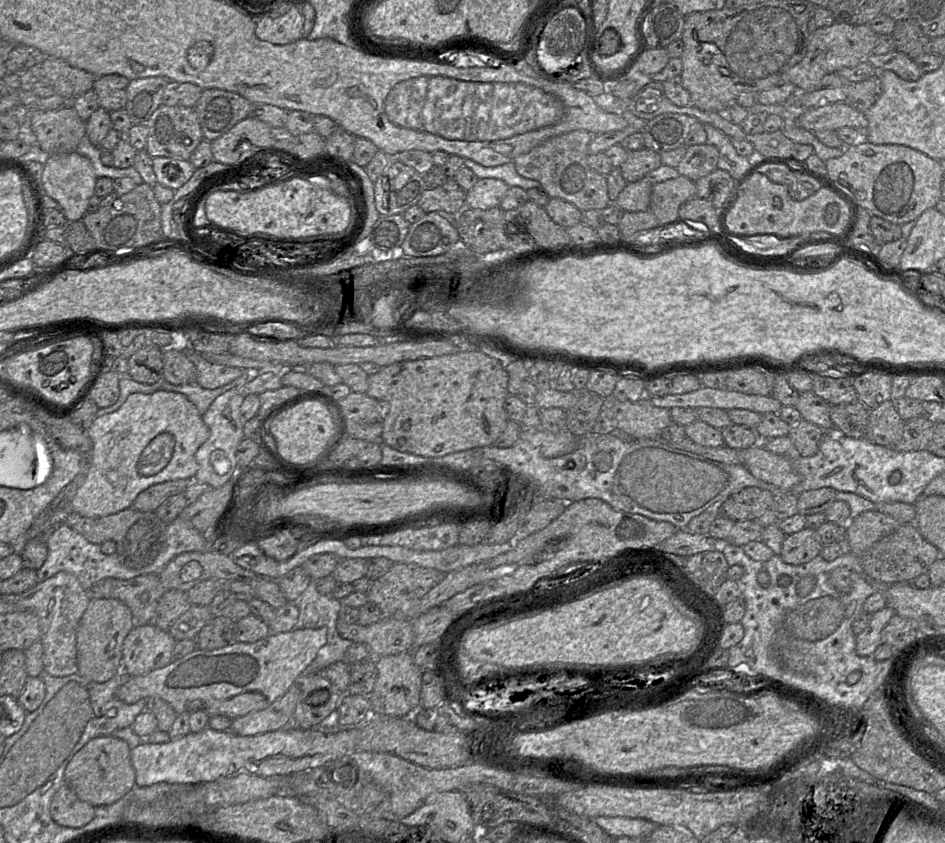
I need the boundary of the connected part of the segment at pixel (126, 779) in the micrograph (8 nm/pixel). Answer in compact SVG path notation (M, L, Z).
M114 735L91 739L66 766L65 783L81 800L95 807L113 804L136 786L136 773L131 761L131 747L126 741Z

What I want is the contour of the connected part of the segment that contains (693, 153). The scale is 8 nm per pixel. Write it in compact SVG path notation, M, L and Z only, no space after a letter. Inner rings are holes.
M710 144L687 148L686 154L676 168L679 175L696 182L717 169L719 151Z

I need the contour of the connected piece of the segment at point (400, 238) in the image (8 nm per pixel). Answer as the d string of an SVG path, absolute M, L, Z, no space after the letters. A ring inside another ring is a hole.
M403 215L382 216L375 223L370 239L381 250L401 248L411 224Z

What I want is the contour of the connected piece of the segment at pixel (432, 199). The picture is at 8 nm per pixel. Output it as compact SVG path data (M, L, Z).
M448 178L442 186L424 191L417 205L426 214L438 212L456 217L466 207L466 192L454 178Z

